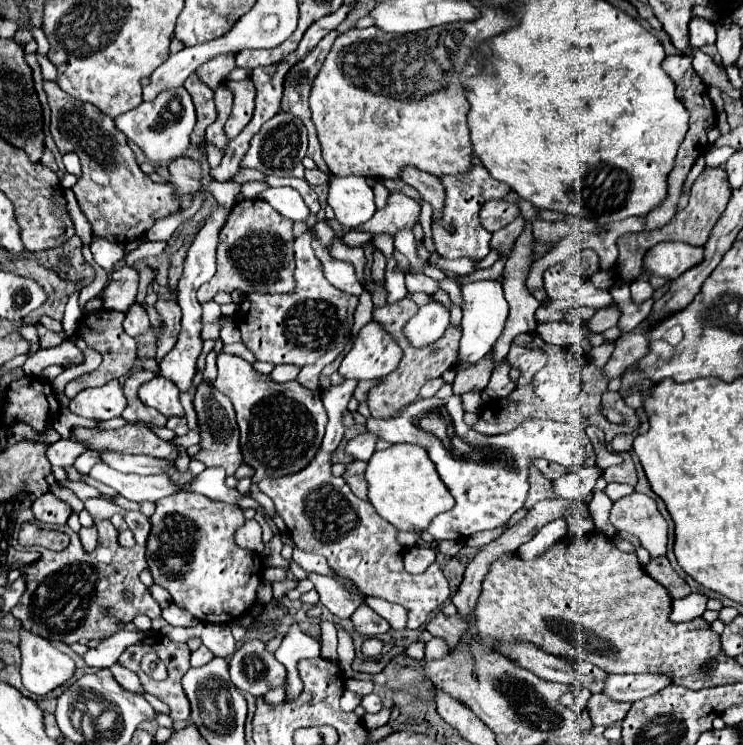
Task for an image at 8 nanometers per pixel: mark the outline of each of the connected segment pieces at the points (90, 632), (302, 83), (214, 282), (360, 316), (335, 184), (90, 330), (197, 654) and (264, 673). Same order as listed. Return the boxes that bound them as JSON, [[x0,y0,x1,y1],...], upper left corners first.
[[12,519,160,645],[282,31,338,171],[198,199,294,301],[352,289,372,337],[328,177,376,229],[66,309,136,397],[190,645,214,667],[230,641,286,697]]

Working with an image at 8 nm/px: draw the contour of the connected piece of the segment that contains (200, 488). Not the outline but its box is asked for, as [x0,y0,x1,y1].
[190,467,244,505]

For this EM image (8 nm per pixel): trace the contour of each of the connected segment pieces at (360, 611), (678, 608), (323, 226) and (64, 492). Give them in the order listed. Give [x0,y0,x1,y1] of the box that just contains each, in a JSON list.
[[352,605,390,637],[670,593,708,623],[314,221,334,247],[50,483,84,513]]

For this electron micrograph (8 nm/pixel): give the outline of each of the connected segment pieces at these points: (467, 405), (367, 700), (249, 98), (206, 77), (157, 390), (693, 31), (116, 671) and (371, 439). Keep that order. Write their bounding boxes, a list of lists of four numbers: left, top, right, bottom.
[[462,391,482,413],[362,693,382,713],[224,79,256,137],[196,57,234,89],[140,377,184,417],[690,17,716,47],[110,663,144,695],[346,431,378,461]]

